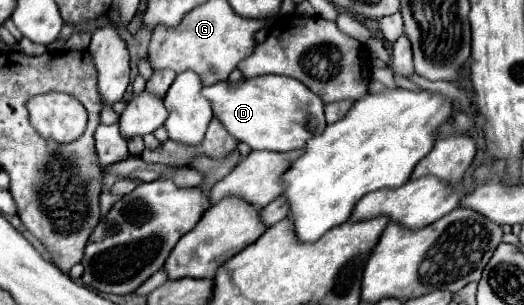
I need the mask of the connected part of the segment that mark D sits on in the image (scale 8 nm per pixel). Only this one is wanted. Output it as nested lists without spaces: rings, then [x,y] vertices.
[[[256,76],[246,78],[238,88],[230,90],[224,82],[206,86],[202,94],[212,102],[214,114],[220,118],[224,128],[238,140],[248,144],[252,150],[290,152],[304,148],[308,136],[324,132],[324,102],[316,98],[300,80],[286,76]]]

